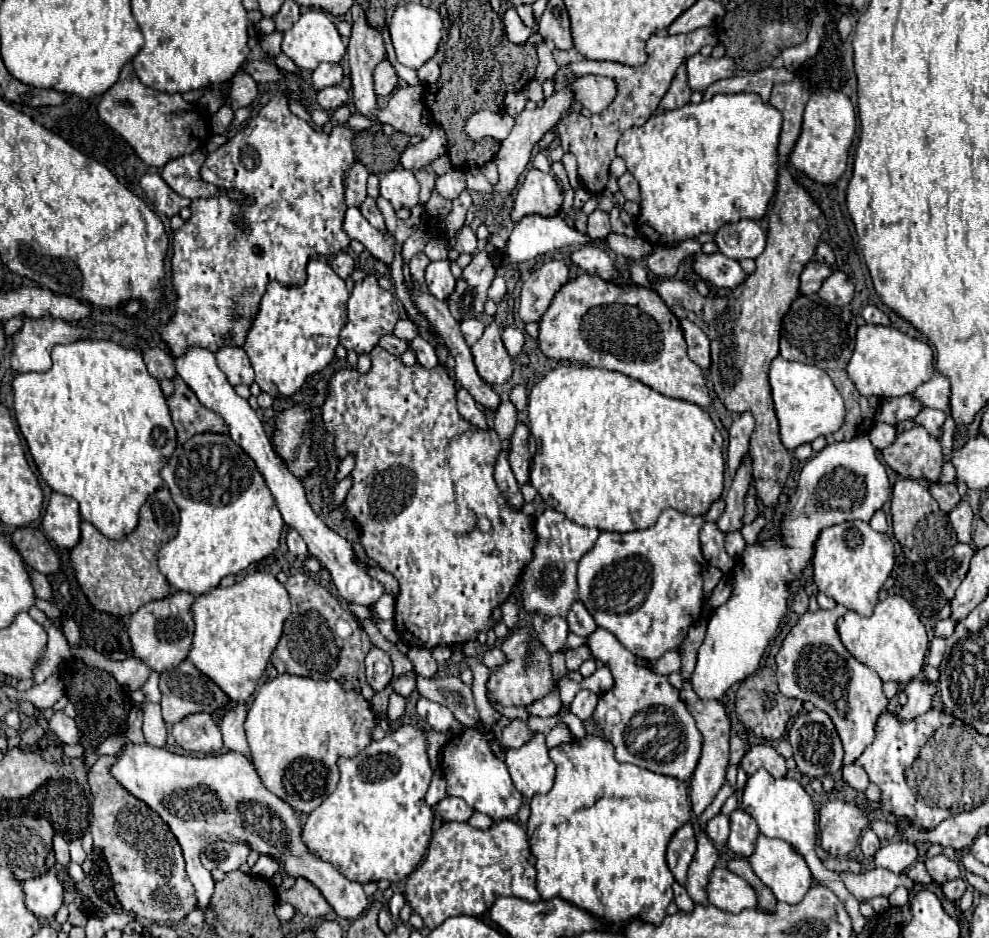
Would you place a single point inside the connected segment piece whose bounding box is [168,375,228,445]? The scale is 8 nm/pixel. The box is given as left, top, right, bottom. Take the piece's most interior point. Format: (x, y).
(190, 416)

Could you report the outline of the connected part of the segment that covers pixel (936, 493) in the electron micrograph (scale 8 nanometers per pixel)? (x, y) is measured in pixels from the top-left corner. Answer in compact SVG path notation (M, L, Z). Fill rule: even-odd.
M936 481L936 483L928 485L928 491L938 501L940 509L946 511L946 513L950 513L960 501L960 495L956 491L956 483L938 483Z

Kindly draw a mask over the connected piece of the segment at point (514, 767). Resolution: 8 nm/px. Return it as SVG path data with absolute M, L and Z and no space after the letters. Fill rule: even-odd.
M532 733L532 739L518 749L506 751L506 767L516 789L530 799L536 793L548 793L554 785L554 763L548 757L546 737Z

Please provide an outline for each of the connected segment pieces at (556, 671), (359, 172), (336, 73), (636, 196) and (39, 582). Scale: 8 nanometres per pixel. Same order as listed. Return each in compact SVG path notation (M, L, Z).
M563 653L552 654L551 669L554 681L559 681L561 677L568 673L565 665L565 655Z
M354 161L354 165L344 175L344 195L348 207L360 207L360 203L366 199L366 179L366 167L360 161Z
M322 63L318 65L318 69L312 73L312 83L314 87L320 91L324 87L330 85L338 85L344 77L344 71L340 67L340 63Z
M624 173L620 179L618 179L618 187L622 191L622 195L628 199L628 201L640 201L640 189L638 189L638 183L636 179L630 175L630 173Z
M30 569L30 575L32 575L32 585L36 591L36 597L38 599L52 599L52 587L50 587L48 579L42 573L32 571L32 569Z

